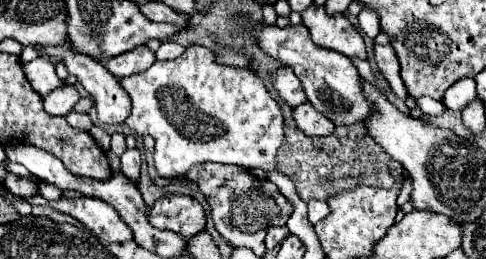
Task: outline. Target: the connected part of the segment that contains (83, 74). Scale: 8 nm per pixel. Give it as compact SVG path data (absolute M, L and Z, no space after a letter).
M46 46L44 48L44 54L48 58L56 58L56 60L64 60L66 68L70 74L74 74L80 84L90 92L90 96L94 98L94 106L98 110L98 118L100 122L104 124L124 124L124 120L130 116L130 110L132 110L132 102L130 102L130 96L126 94L126 90L120 86L120 82L102 66L102 64L96 64L96 60L88 58L88 56L80 56L78 52L72 52L68 46Z

